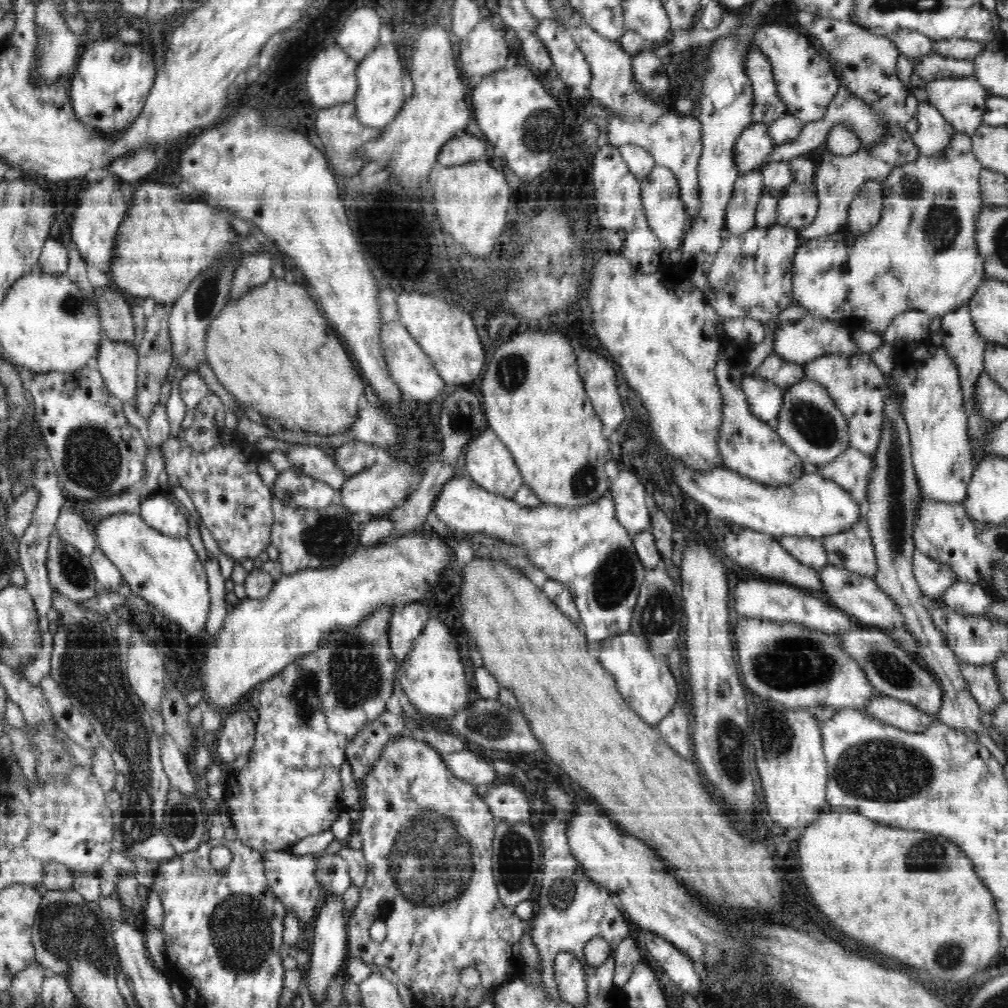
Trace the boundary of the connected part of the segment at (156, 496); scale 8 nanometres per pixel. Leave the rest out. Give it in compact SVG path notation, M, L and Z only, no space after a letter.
M158 490L145 497L140 503L139 514L152 529L166 536L186 540L188 534L186 513L164 490Z

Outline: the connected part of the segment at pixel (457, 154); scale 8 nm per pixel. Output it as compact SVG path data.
M472 128L464 130L458 137L454 137L438 156L438 166L466 165L472 162L489 159L486 142L477 138Z

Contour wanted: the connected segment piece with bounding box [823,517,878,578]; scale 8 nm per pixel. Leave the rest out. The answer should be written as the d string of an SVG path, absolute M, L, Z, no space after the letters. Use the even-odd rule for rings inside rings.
M866 517L860 518L860 522L848 532L824 538L823 543L828 563L870 578L876 574L878 565L875 564L874 545L871 544Z

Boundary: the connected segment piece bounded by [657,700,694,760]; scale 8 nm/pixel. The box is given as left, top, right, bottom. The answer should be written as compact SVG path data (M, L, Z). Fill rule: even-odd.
M677 700L672 710L660 720L657 729L672 751L676 751L681 757L693 760L694 754L690 746L692 743L690 718L692 718L692 712L690 714L690 710Z

